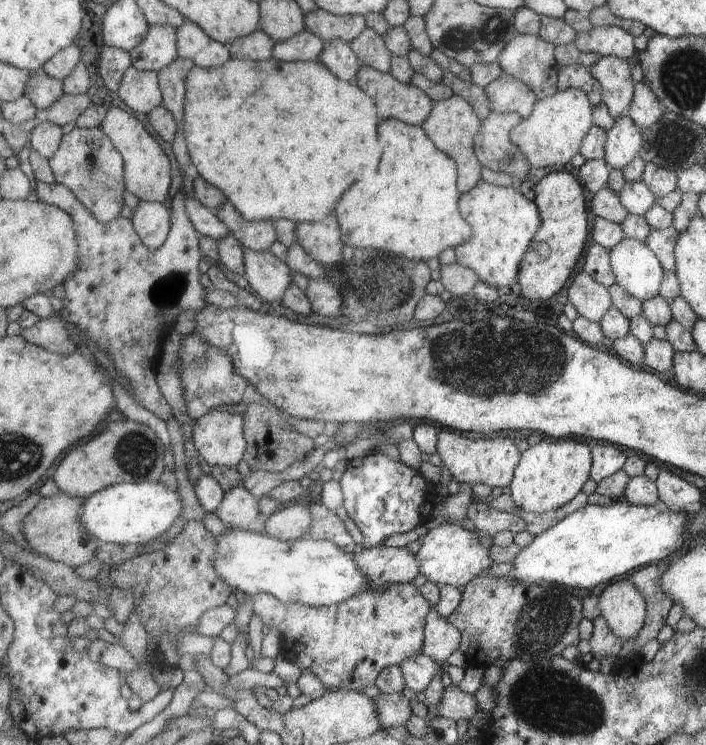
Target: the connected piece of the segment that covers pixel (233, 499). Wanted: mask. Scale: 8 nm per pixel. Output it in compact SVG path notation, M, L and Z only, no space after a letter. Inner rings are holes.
M238 487L228 490L222 504L216 508L216 515L224 525L242 528L249 532L262 533L265 518L260 512L258 499L253 498L246 488Z

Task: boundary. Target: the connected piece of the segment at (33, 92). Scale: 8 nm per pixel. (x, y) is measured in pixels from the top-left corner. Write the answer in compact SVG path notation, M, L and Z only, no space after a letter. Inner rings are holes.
M43 69L34 71L32 74L29 86L26 87L25 96L38 111L46 110L48 106L54 106L54 102L58 102L58 98L64 94L62 82L46 76Z

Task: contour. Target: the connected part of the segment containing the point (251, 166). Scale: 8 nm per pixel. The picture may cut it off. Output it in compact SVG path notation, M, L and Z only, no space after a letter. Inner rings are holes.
M231 57L226 64L218 68L200 68L194 66L186 78L186 94L184 104L184 139L188 144L190 161L196 167L198 174L206 182L216 186L227 202L236 208L246 221L280 220L289 219L296 223L316 222L330 214L338 202L338 198L348 190L356 180L366 164L352 164L352 150L354 144L364 146L376 142L376 128L380 124L380 118L374 110L374 100L370 102L370 95L366 96L358 85L340 82L330 70L318 61L310 62L278 62L274 58L254 62L254 60L242 60Z

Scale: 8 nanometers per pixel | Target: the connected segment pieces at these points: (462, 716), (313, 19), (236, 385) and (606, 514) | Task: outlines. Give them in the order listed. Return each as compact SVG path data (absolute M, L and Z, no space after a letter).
M452 684L443 690L442 700L435 714L457 723L458 720L470 721L478 712L479 705L475 696Z
M321 9L305 14L305 24L307 30L324 42L338 39L352 42L367 27L362 15L340 16Z
M198 334L190 336L186 348L186 369L180 374L180 382L184 388L184 402L188 406L188 414L192 420L199 420L208 412L216 411L220 406L236 406L242 402L248 382L234 369L232 358L226 352L212 348Z
M626 499L612 501L604 506L587 504L584 508L572 512L549 528L546 532L533 538L531 544L522 548L520 554L513 560L511 574L521 583L530 585L561 584L563 587L586 588L591 590L598 584L612 582L614 576L630 573L634 568L642 568L654 562L664 561L670 554L674 554L686 538L688 514L684 509L668 509L658 505L635 505Z

